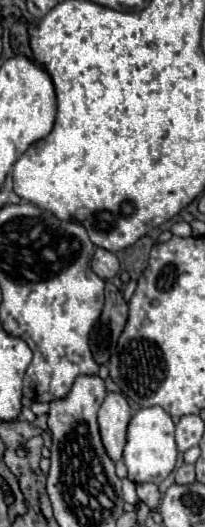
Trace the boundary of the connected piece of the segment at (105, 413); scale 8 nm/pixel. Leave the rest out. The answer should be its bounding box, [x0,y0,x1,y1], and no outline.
[98,394,130,462]

